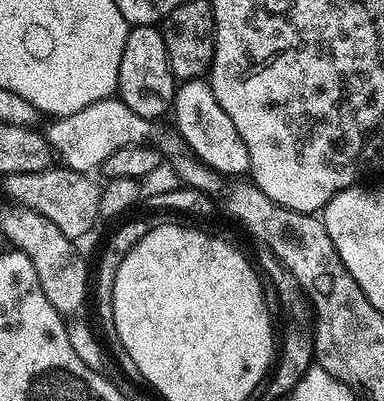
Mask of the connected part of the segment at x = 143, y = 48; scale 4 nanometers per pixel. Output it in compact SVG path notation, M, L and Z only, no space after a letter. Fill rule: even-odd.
M137 24L128 27L125 38L125 51L121 54L121 70L119 71L118 99L133 110L133 114L141 114L141 118L155 122L158 116L172 111L175 102L177 81L169 66L169 54L165 50L165 38L162 31L154 24Z

